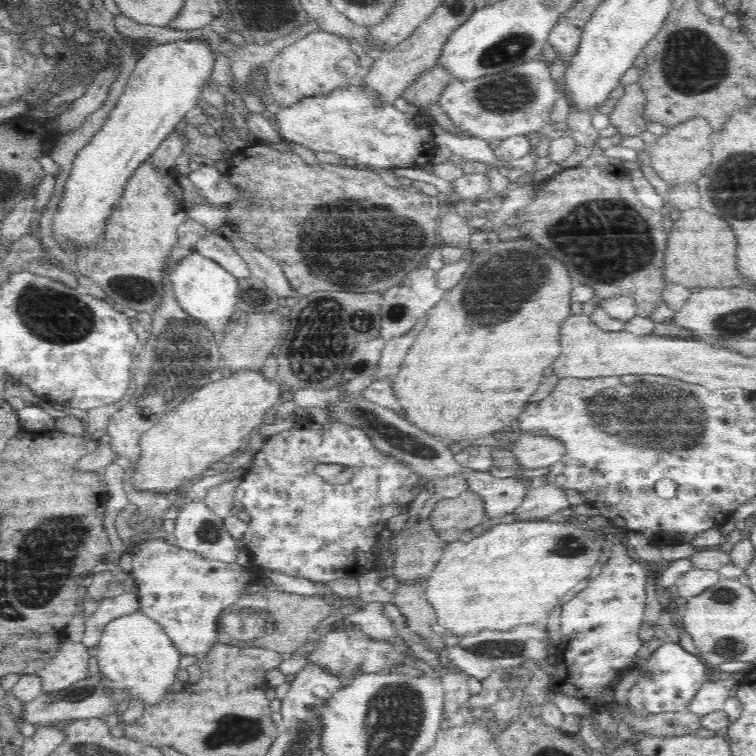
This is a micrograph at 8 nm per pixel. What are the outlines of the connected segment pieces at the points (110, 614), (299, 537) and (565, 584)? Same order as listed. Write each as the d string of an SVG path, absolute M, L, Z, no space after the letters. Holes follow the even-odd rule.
M120 591L115 597L100 598L96 610L85 621L85 630L81 643L92 648L100 642L106 625L120 616L129 615L139 610L137 591Z
M327 413L332 421L330 424L294 418L293 429L268 436L268 444L260 450L260 454L254 454L256 462L252 466L252 472L246 474L246 478L236 486L235 500L242 502L238 506L244 506L246 512L252 516L240 541L243 546L250 548L252 575L265 576L264 570L274 570L292 576L304 576L315 583L325 583L345 576L357 578L368 574L376 568L378 557L374 555L372 548L378 540L378 534L386 528L385 522L392 516L406 513L416 497L414 494L418 493L418 490L422 491L422 486L418 489L414 486L424 481L423 478L405 464L374 448L363 430L338 422ZM358 460L372 462L374 472L370 476L354 473L352 480L341 485L328 484L314 473L314 467L318 464L356 466Z
M536 521L536 522L512 522L512 524L498 524L498 526L491 527L486 531L486 534L478 536L478 538L467 538L470 542L456 541L449 543L447 547L443 548L443 554L438 559L440 562L435 563L435 567L432 569L430 576L427 578L426 583L426 597L430 604L430 607L437 614L437 621L447 633L455 635L457 637L463 637L470 632L480 632L480 630L488 630L488 628L496 628L496 630L508 630L512 626L518 626L518 624L534 624L534 622L540 623L540 620L546 620L550 616L550 612L554 610L554 606L560 604L560 600L568 594L568 592L576 592L574 590L576 586L583 586L590 577L590 572L594 564L600 564L598 558L600 558L601 552L596 550L586 550L584 554L580 556L562 556L556 552L556 548L548 548L550 544L550 526L556 526L556 524L562 524L562 522L549 522L549 521Z

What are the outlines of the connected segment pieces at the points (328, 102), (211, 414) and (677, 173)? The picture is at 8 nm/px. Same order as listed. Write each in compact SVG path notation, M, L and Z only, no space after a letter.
M364 85L352 88L339 88L325 95L306 97L289 107L280 107L274 116L270 116L282 139L302 144L314 152L332 152L338 154L350 164L365 164L376 169L423 168L438 152L434 144L432 126L420 113L404 113L392 103L382 103L378 93Z
M238 370L228 378L202 386L174 412L160 416L160 422L140 436L140 456L127 482L136 490L152 490L170 496L170 490L192 482L194 476L202 474L230 452L242 450L244 436L258 430L266 408L275 408L282 401L280 392L283 391L286 389L279 379L269 380L262 376L261 370Z
M703 117L688 118L672 128L668 128L663 135L648 146L650 166L664 182L668 182L668 186L695 182L702 176L702 172L712 160L710 145L715 134L710 123Z

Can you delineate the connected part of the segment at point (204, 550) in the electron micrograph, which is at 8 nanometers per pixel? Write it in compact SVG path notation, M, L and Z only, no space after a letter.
M194 500L184 503L178 510L174 522L176 544L180 548L194 551L207 559L225 563L234 563L239 543L226 530L223 518L216 515L203 500Z

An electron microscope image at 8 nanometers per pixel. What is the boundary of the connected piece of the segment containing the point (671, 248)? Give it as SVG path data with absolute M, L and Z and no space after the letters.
M698 208L682 212L680 220L674 222L667 246L663 273L666 281L697 289L724 288L726 284L732 284L732 288L753 288L752 282L736 272L738 240L732 228L718 216L712 216Z

